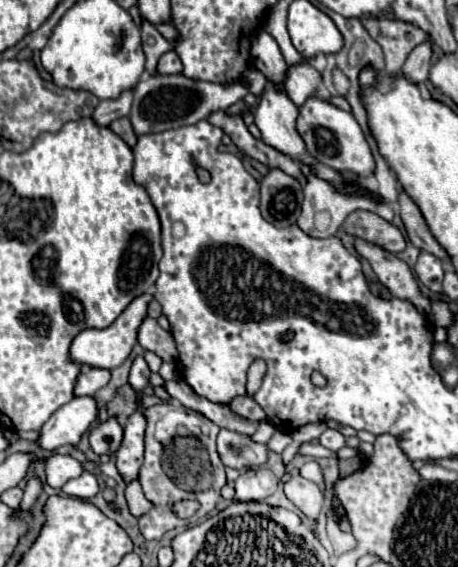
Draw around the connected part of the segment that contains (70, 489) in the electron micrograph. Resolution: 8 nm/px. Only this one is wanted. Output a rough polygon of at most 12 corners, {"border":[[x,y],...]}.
{"border":[[87,469],[71,479],[67,495],[89,499],[97,495],[99,485]]}

